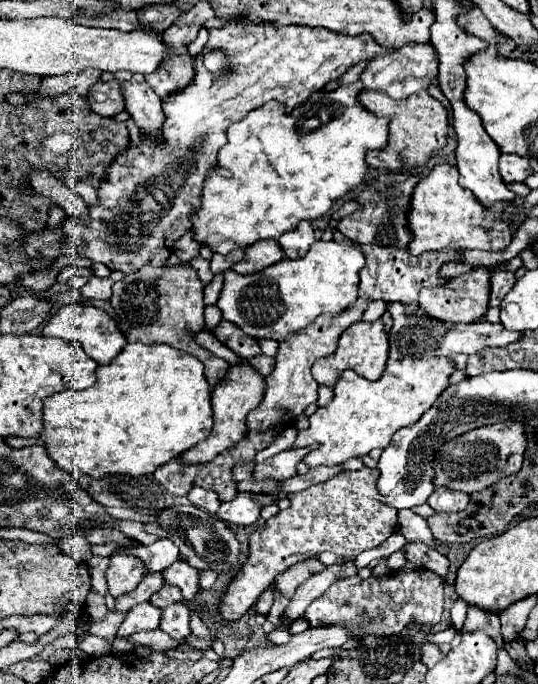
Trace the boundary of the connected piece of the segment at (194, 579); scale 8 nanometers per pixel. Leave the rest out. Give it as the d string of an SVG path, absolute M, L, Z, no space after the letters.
M173 562L169 568L163 570L163 582L169 586L177 586L183 594L183 598L191 600L195 598L199 590L199 572L189 566L187 562Z

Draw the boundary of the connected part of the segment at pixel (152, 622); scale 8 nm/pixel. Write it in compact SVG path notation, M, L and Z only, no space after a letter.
M143 602L143 604L137 604L135 608L131 608L127 612L119 632L117 632L117 642L113 642L113 650L115 652L129 652L131 646L125 644L123 640L133 632L159 628L159 618L161 618L161 610L155 608L151 602Z

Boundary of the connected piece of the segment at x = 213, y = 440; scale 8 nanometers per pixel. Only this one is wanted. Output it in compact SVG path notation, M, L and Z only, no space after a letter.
M239 364L239 366L231 366L227 372L227 378L213 390L211 394L211 404L213 404L213 432L209 432L209 436L205 440L201 440L201 444L197 444L197 448L189 448L189 452L185 452L185 456L181 456L185 460L185 464L203 464L213 460L219 452L235 446L247 432L247 414L259 406L259 402L263 400L263 390L265 390L265 378L259 376L249 364Z

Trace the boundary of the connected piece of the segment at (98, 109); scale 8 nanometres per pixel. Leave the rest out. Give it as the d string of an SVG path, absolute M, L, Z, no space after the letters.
M119 80L93 84L93 88L89 88L89 92L87 92L87 102L89 102L91 110L99 116L115 116L125 110Z

